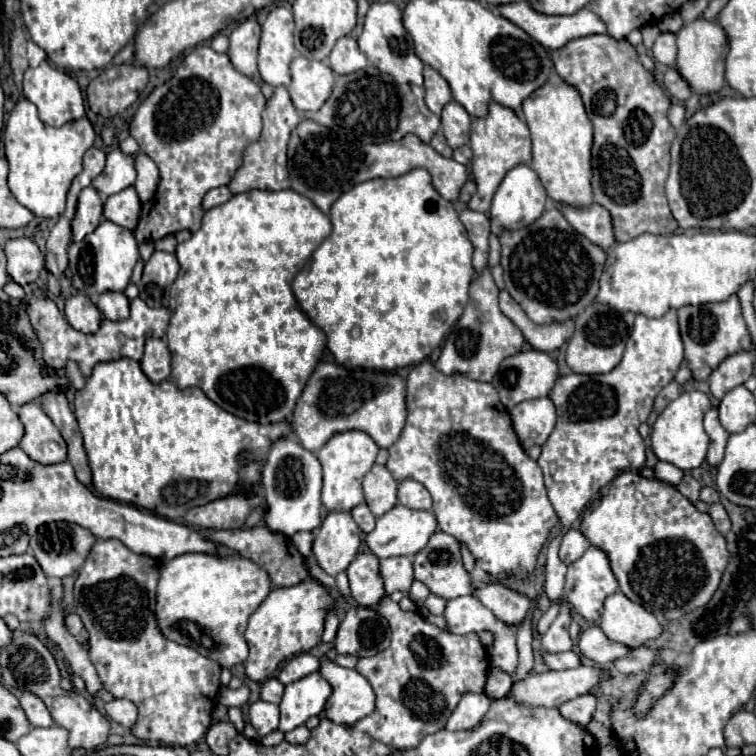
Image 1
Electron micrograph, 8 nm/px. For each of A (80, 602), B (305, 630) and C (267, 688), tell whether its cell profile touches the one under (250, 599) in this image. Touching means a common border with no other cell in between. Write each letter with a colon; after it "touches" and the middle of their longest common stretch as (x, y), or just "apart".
A: touches (173, 639)
B: touches (248, 622)
C: apart

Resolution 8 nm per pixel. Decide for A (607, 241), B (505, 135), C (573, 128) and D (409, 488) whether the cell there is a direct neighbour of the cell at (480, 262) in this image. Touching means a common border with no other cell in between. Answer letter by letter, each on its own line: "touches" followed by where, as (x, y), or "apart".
A: apart
B: touches (476, 211)
C: apart
D: apart

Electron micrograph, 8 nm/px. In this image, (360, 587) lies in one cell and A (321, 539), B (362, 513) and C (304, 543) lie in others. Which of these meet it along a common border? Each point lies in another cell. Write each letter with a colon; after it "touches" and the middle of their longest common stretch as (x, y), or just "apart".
A: touches (352, 560)
B: apart
C: apart

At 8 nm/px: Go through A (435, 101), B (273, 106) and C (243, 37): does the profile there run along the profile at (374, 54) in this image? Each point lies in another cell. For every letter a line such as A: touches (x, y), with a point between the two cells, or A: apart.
A: touches (423, 75)
B: apart
C: apart

